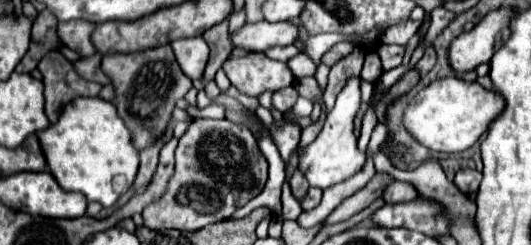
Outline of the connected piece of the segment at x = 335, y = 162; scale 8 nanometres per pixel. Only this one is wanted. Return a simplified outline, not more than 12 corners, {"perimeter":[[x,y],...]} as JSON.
{"perimeter":[[360,77],[336,97],[300,159],[308,183],[328,189],[362,171],[356,145]]}

